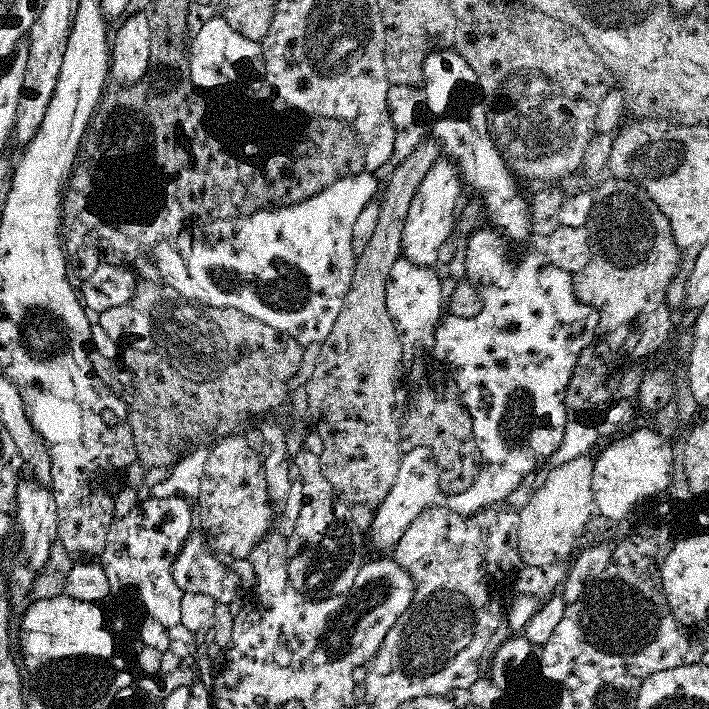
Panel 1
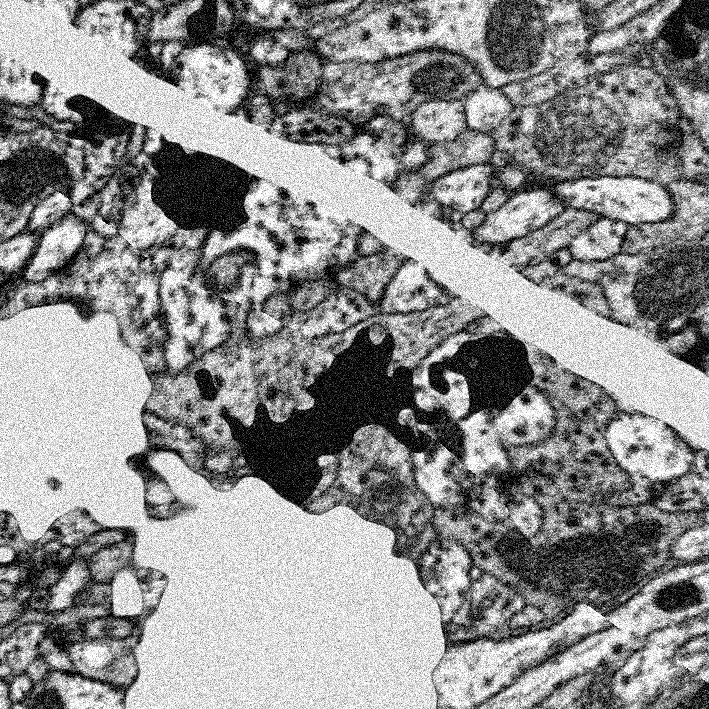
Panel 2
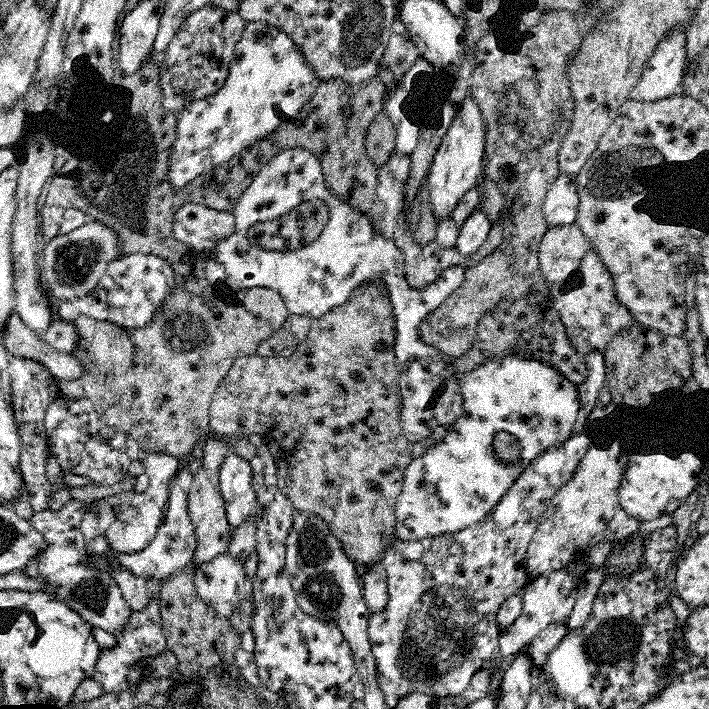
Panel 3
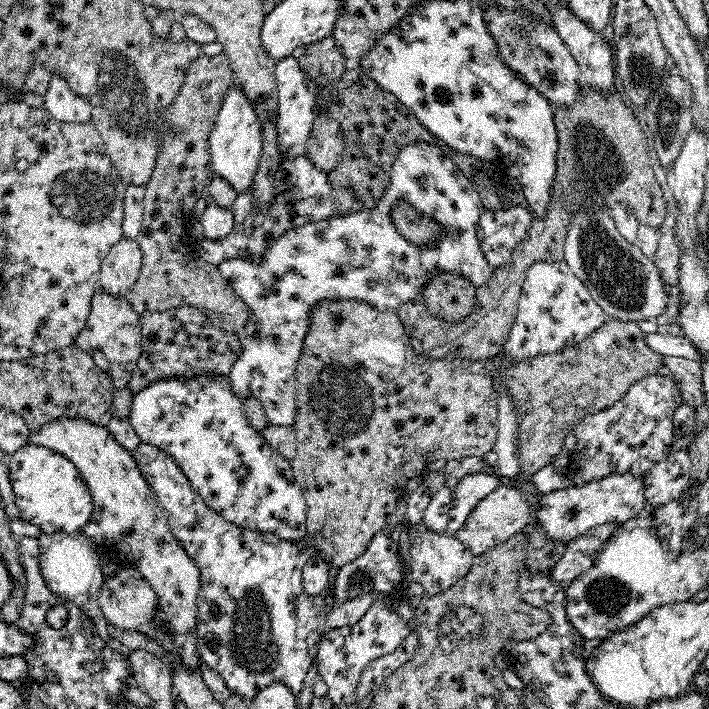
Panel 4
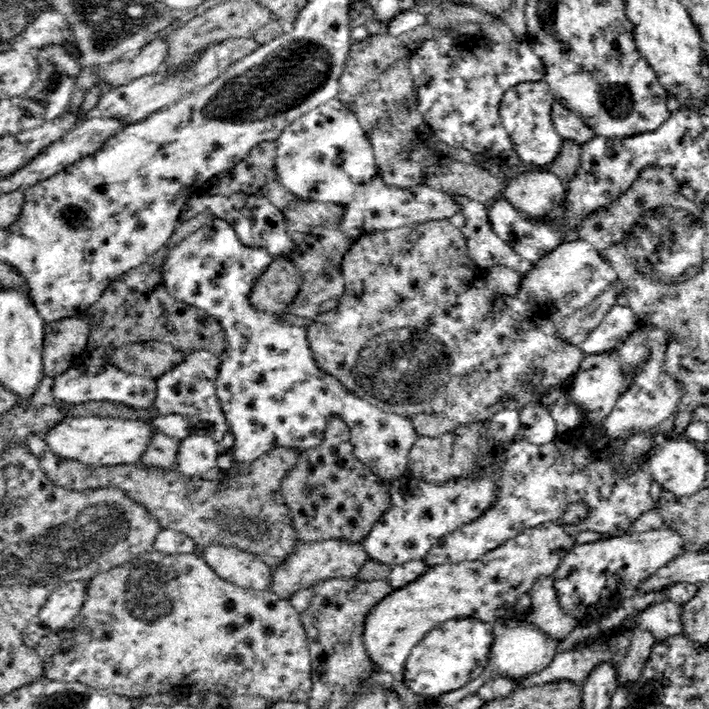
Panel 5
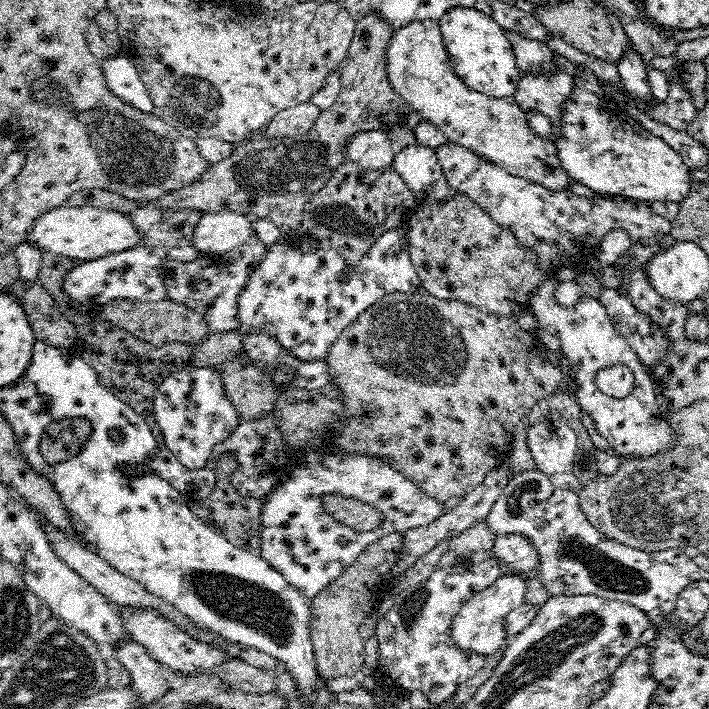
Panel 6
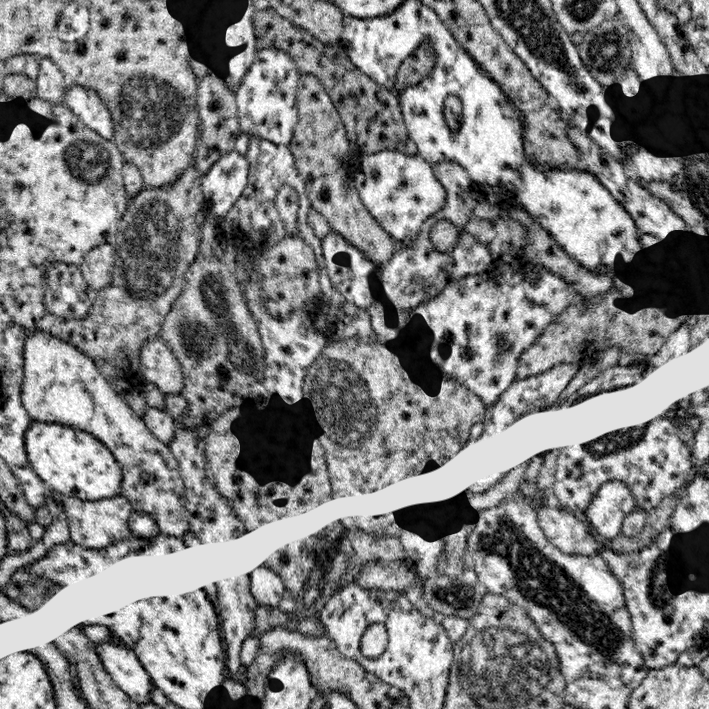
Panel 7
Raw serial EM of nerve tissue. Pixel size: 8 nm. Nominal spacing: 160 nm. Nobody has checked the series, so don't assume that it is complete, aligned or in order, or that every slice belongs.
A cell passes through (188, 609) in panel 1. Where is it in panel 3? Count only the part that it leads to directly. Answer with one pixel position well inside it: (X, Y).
(224, 584)

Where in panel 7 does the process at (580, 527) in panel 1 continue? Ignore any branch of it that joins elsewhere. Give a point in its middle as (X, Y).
(61, 385)

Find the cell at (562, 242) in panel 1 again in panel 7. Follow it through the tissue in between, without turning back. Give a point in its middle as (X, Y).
(96, 269)

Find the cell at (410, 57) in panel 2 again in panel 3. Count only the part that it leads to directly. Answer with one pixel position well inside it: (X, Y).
(586, 301)

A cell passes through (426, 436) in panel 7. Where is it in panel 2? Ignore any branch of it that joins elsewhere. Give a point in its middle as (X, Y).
(235, 397)

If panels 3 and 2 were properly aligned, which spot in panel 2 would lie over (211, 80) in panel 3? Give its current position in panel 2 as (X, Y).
(659, 489)

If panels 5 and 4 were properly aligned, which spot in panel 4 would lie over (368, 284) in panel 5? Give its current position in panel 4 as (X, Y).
(430, 372)

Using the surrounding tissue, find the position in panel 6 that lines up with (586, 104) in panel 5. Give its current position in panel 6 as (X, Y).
(552, 622)

